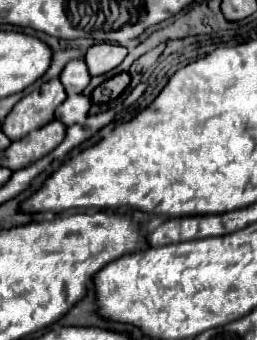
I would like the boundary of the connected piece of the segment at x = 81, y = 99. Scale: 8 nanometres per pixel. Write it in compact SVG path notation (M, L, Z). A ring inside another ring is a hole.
M83 94L79 96L69 96L61 106L59 110L55 110L55 118L59 122L63 122L65 126L71 126L71 124L83 124L85 118L87 118L87 112L91 108L91 100Z

